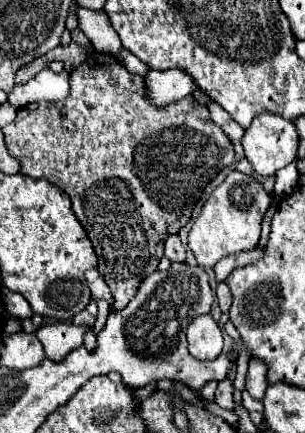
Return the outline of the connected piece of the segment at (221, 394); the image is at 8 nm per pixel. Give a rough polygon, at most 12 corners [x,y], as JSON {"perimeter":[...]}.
{"perimeter":[[222,380],[216,390],[216,400],[220,408],[232,410],[232,382]]}

